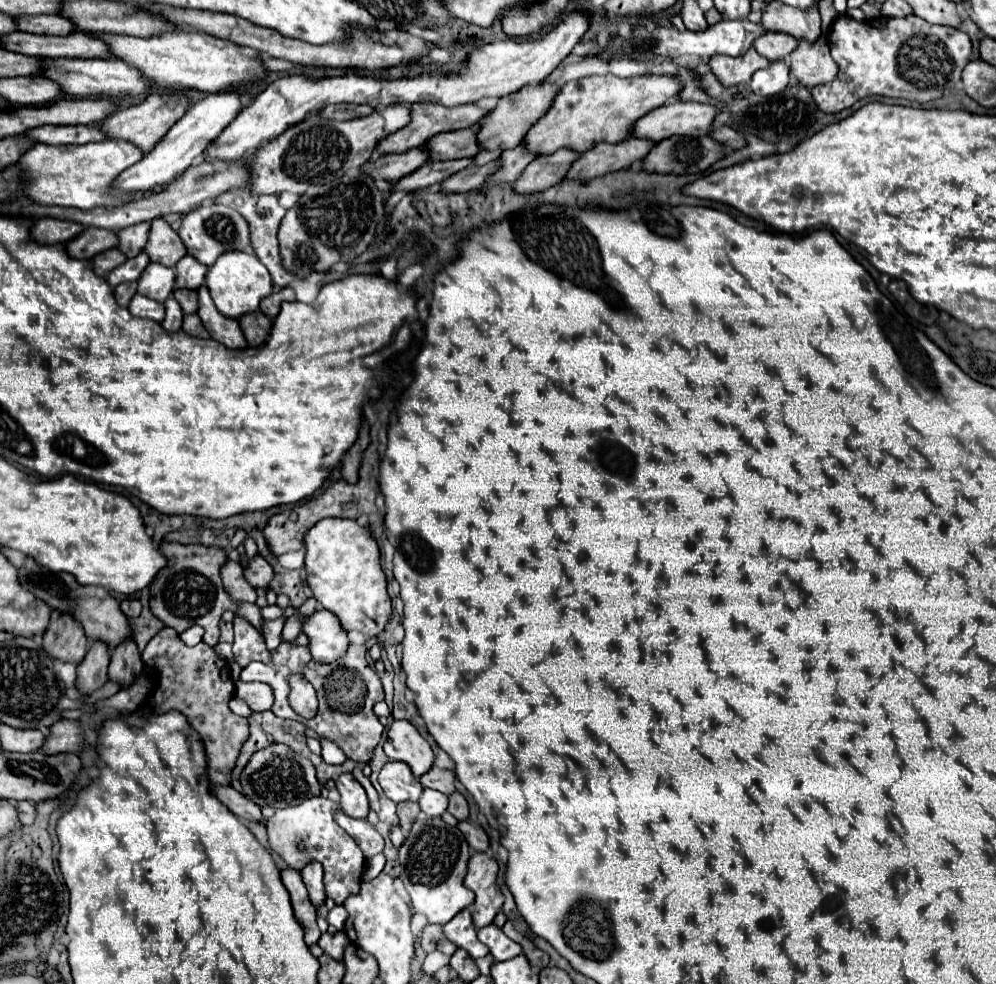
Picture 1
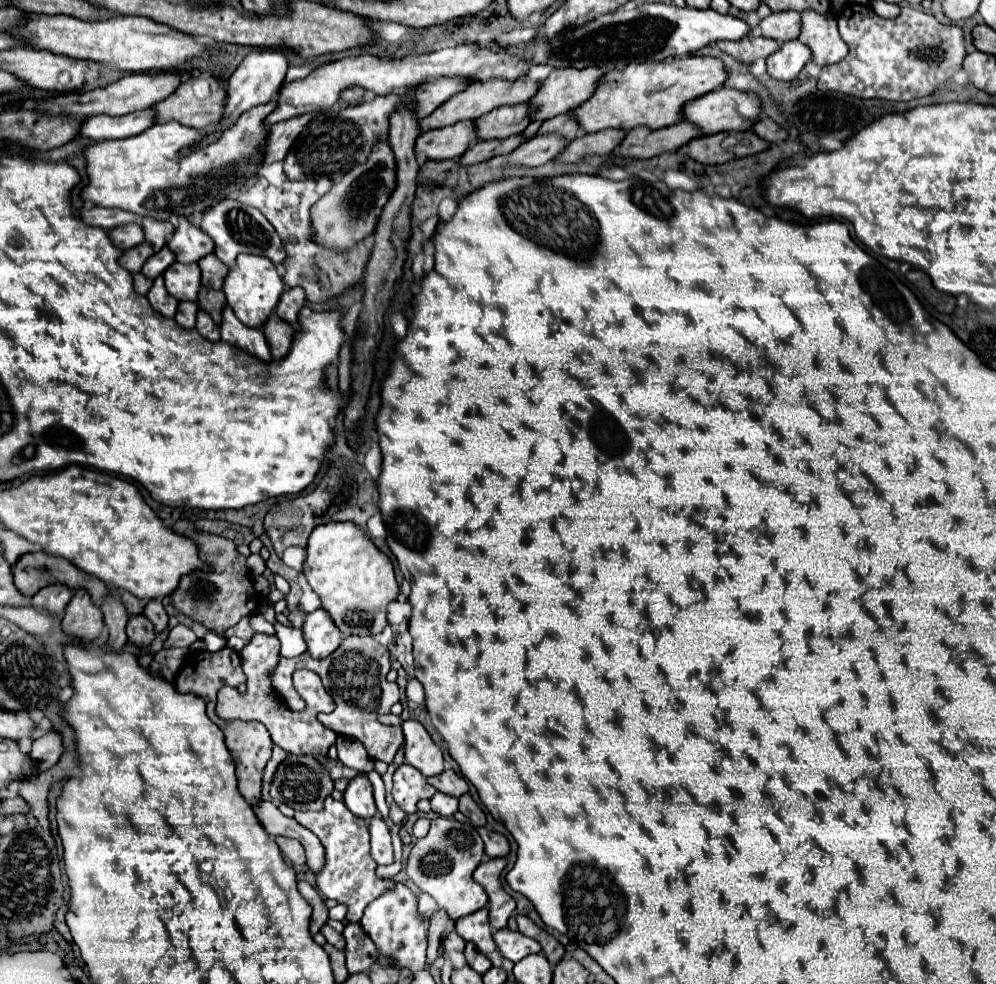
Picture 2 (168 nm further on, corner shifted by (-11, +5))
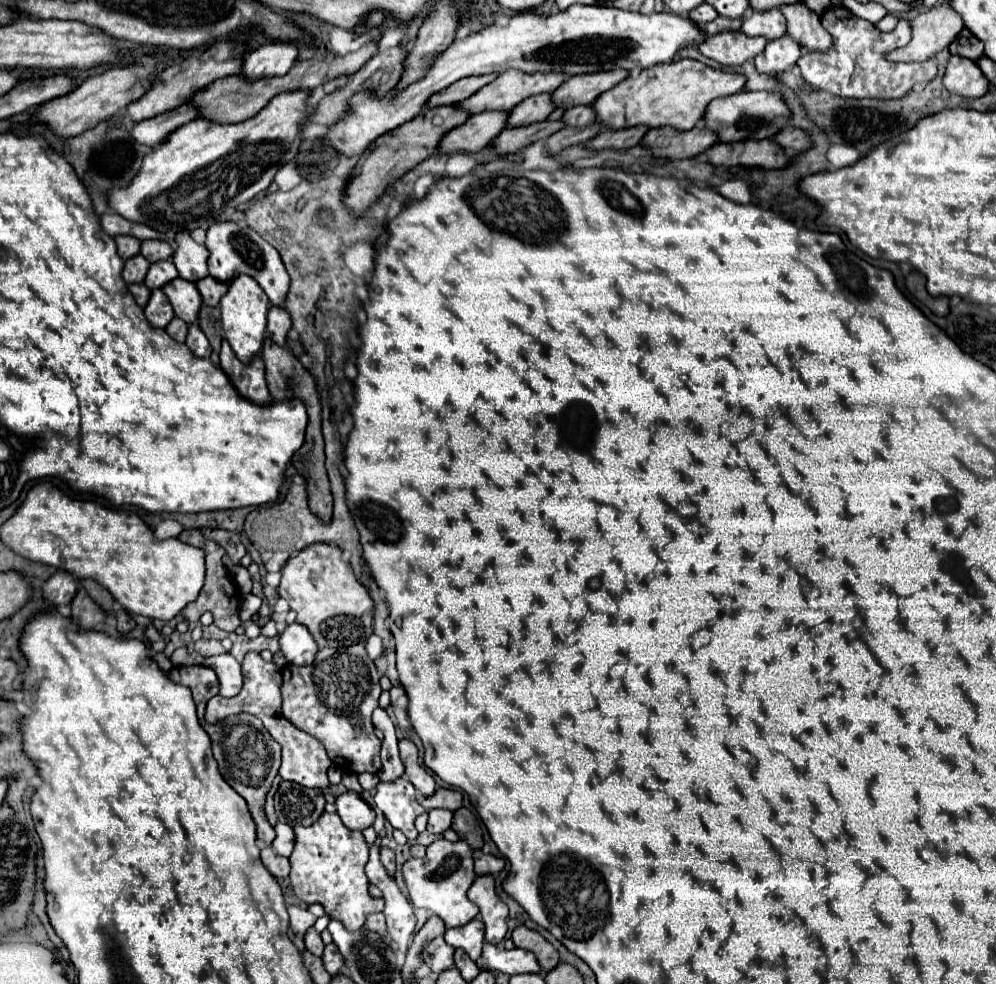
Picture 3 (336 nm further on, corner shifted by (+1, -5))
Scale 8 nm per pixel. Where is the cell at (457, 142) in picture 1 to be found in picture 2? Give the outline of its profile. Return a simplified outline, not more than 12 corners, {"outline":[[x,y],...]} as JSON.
{"outline":[[527,104],[501,106],[473,122],[477,140],[503,140],[529,124]]}

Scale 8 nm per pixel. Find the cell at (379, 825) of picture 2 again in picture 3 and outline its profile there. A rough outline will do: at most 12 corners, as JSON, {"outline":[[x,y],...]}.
{"outline":[[369,846],[365,874],[383,892],[387,932],[407,952],[417,916],[387,876],[379,846]]}

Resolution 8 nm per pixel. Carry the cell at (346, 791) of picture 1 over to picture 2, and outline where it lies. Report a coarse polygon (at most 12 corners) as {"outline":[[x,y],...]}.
{"outline":[[367,774],[349,780],[343,802],[359,818],[377,814]]}

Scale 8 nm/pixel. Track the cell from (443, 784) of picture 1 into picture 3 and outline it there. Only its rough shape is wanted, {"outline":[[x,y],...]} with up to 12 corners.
{"outline":[[437,790],[431,796],[417,796],[425,810],[463,806],[463,794],[457,790]]}

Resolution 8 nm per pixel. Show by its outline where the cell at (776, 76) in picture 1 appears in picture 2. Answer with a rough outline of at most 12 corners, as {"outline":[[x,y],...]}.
{"outline":[[799,40],[781,44],[767,58],[767,74],[791,82],[809,58]]}

